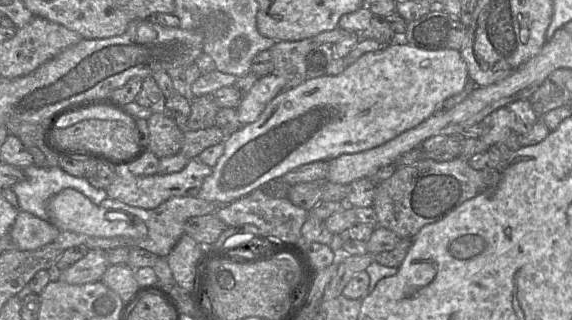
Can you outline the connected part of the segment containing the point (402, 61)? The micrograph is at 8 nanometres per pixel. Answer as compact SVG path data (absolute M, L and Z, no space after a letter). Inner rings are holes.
M398 39L393 43L383 45L381 49L375 52L368 52L358 58L354 63L349 65L342 73L336 76L323 75L321 77L306 79L303 83L290 90L281 91L265 107L259 118L250 123L243 125L239 130L230 134L224 141L224 152L218 159L209 176L205 178L198 193L198 197L210 201L231 203L255 189L266 187L269 183L279 180L287 172L312 162L329 161L337 158L342 154L353 154L362 152L385 142L392 140L404 131L411 129L434 112L436 107L447 98L460 93L467 81L469 80L467 64L464 61L461 52L454 49L427 50L413 46L407 42Z

